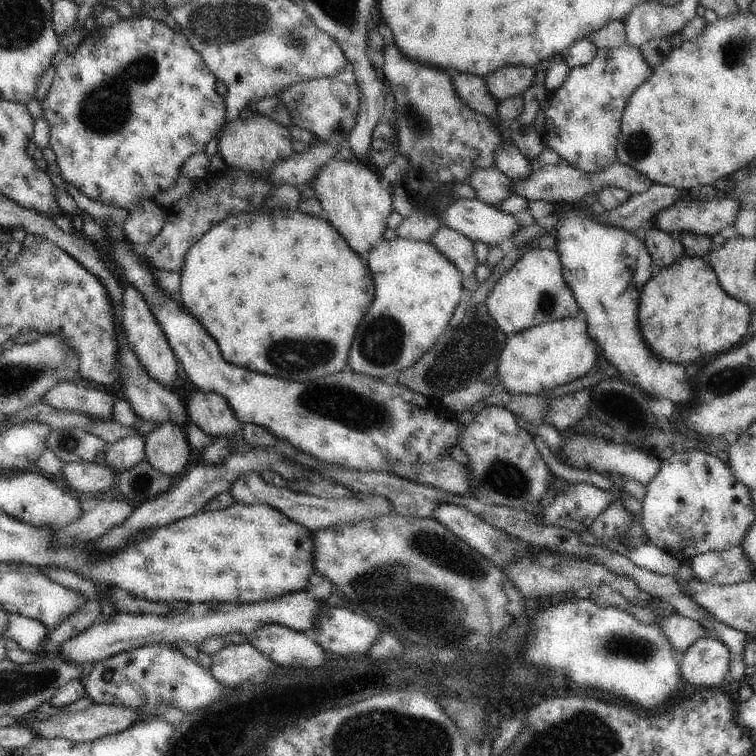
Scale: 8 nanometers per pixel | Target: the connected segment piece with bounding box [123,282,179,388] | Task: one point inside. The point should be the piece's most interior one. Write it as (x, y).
(145, 334)

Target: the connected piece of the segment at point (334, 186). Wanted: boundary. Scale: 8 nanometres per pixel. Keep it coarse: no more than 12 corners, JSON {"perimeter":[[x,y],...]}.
{"perimeter":[[331,158],[312,186],[324,220],[368,258],[393,211],[362,161]]}

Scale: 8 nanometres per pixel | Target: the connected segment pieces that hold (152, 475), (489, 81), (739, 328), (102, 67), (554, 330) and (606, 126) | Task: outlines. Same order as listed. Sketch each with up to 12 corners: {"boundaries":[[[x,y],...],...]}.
{"boundaries":[[[146,458],[118,476],[133,505],[164,494],[175,480]],[[508,65],[484,80],[498,101],[522,97],[535,67]],[[684,256],[648,279],[638,322],[658,358],[736,346],[751,307]],[[160,15],[96,26],[41,102],[61,178],[127,211],[225,126]],[[585,312],[508,337],[508,394],[551,395],[592,373]],[[625,42],[548,93],[543,135],[564,162],[617,161],[621,118],[652,74]]]}

